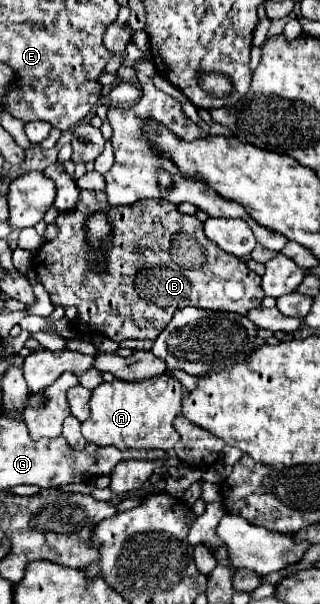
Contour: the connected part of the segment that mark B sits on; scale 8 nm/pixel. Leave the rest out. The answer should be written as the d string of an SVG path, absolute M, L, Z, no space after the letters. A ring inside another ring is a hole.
M81 191L79 203L75 205L75 209L73 209L71 213L67 213L67 215L59 215L59 217L57 217L57 227L59 227L57 237L51 239L51 241L47 241L47 243L43 243L41 249L39 249L39 251L35 253L35 257L33 257L33 267L35 267L37 275L39 275L45 291L49 293L49 297L51 297L51 301L53 301L55 305L63 305L63 307L75 305L75 307L79 309L79 321L77 321L77 323L79 323L79 327L81 327L83 331L103 333L105 337L109 337L109 339L113 339L113 341L117 341L117 343L123 341L123 339L151 339L151 341L157 339L157 335L159 335L159 333L167 327L167 323L171 321L173 313L175 313L177 309L183 309L183 307L189 307L189 305L199 307L199 309L229 311L229 313L247 315L247 311L253 309L253 307L259 307L259 305L261 305L261 299L265 297L265 295L263 295L263 289L261 289L261 277L255 275L253 271L249 271L243 261L235 259L233 255L227 255L225 251L219 251L219 247L215 247L215 243L211 243L211 241L203 235L203 223L201 223L195 215L183 215L183 213L179 213L179 211L177 211L177 205L173 205L173 203L159 203L159 199L145 199L145 201L133 203L133 205L113 207L113 205L107 203L107 197L105 197L103 191ZM95 213L103 213L103 215L109 219L109 223L111 223L111 237L103 243L103 251L101 251L101 259L103 259L103 263L107 265L107 267L103 267L103 271L95 271L95 267L91 267L91 251L93 251L93 247L91 247L91 243L89 243L89 239L87 239L87 237L89 237L89 231L85 229L85 227L87 227L87 217L91 217L91 215L95 215Z

